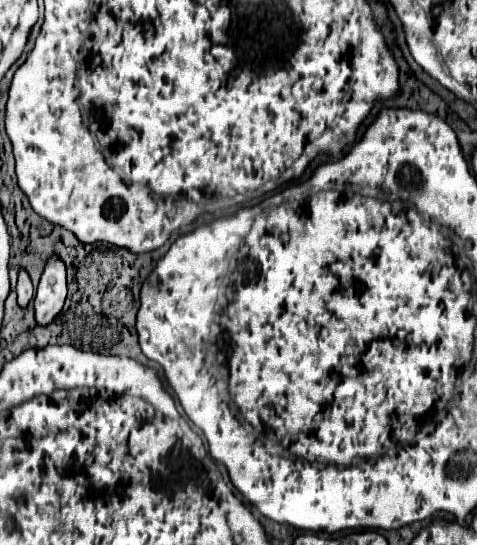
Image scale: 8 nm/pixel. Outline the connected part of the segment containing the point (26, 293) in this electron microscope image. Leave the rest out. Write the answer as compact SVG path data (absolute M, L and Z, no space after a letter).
M20 269L18 273L18 305L20 307L26 307L30 303L30 299L34 297L34 287L32 287L32 281L30 281L30 275L26 269Z

